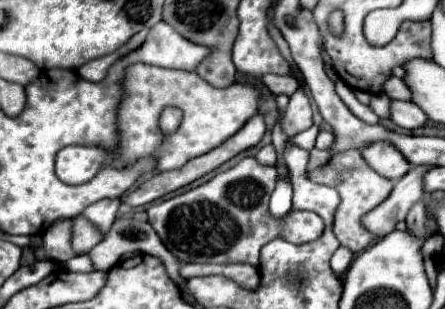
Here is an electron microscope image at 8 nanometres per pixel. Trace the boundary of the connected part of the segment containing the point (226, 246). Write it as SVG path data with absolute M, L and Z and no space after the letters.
M244 158L240 160L234 168L216 174L210 182L192 188L180 196L174 196L170 200L164 200L160 204L154 204L148 208L148 220L152 224L152 228L156 228L160 240L164 242L164 246L182 262L212 262L212 264L226 264L226 262L246 262L252 266L258 266L258 258L260 258L260 248L264 244L268 244L274 238L284 238L286 242L292 244L304 244L310 240L316 240L322 230L324 230L324 222L320 216L316 216L314 212L298 212L298 210L290 210L288 216L284 218L274 218L270 216L268 210L268 202L270 202L270 194L274 190L276 184L276 168L272 166L260 166L254 158Z

